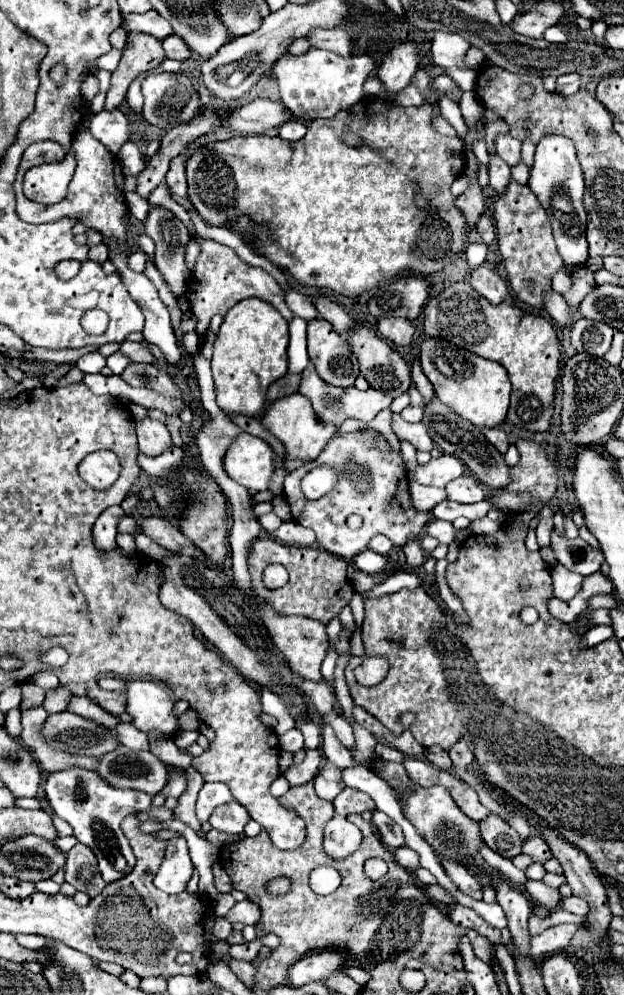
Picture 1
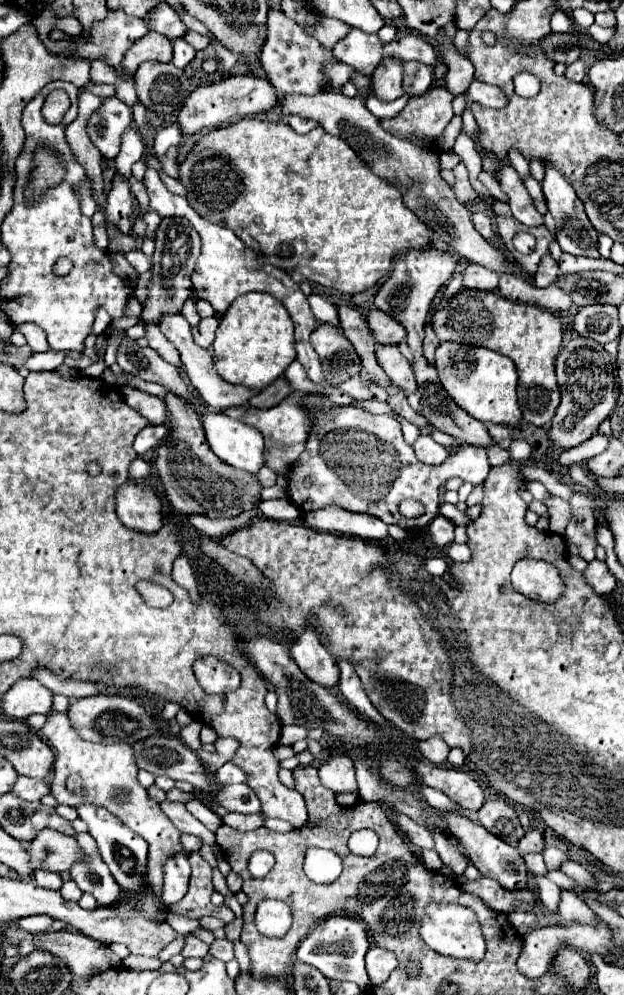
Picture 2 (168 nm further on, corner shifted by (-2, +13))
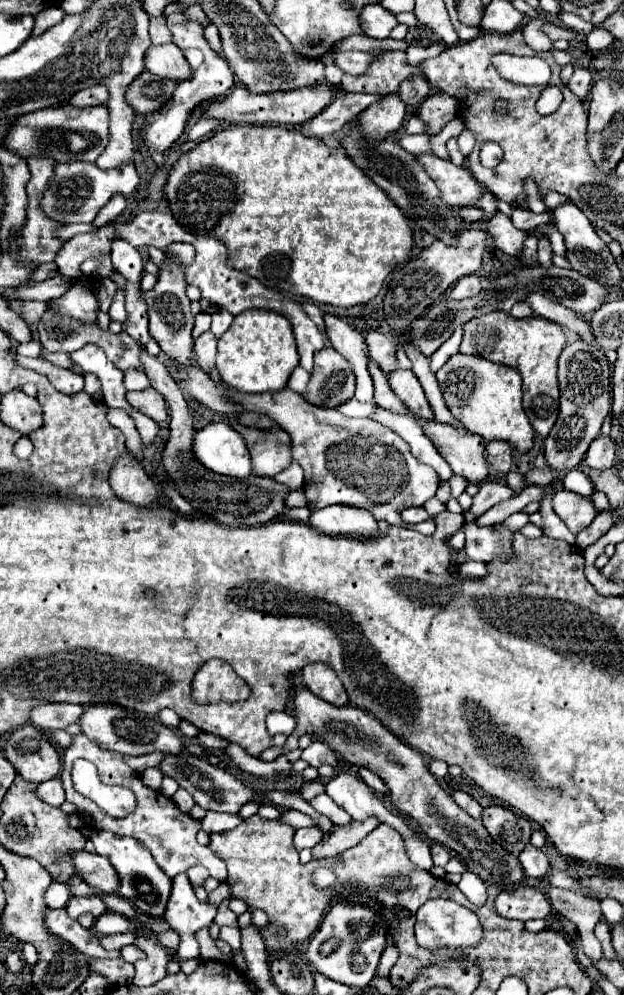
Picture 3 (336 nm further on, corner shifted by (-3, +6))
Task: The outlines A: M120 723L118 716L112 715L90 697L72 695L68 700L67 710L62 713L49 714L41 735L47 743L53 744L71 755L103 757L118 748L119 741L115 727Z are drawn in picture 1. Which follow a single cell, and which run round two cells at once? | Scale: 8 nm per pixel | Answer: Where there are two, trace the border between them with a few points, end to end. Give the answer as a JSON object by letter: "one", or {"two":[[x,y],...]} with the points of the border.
{"A":{"two":[[66,710],[76,712],[114,730]]}}

